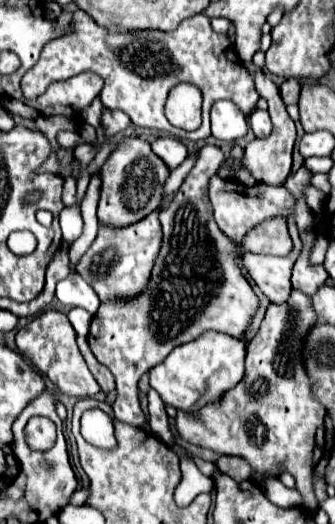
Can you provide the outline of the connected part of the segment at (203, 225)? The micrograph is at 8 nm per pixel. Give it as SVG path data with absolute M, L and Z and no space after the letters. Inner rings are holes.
M200 147L196 165L176 191L174 199L160 211L164 243L156 257L148 289L138 299L102 303L92 317L88 333L90 349L94 357L110 369L118 391L118 397L112 403L112 417L100 409L90 409L82 415L82 437L98 449L112 449L116 445L114 419L134 427L144 427L148 423L138 401L138 379L164 361L174 347L194 341L206 331L220 331L244 339L258 311L258 297L238 267L238 247L246 251L264 251L270 243L268 237L276 237L276 253L286 255L292 249L286 219L258 223L242 241L234 241L218 229L206 195L212 173L218 173L218 157L224 157L220 147Z

